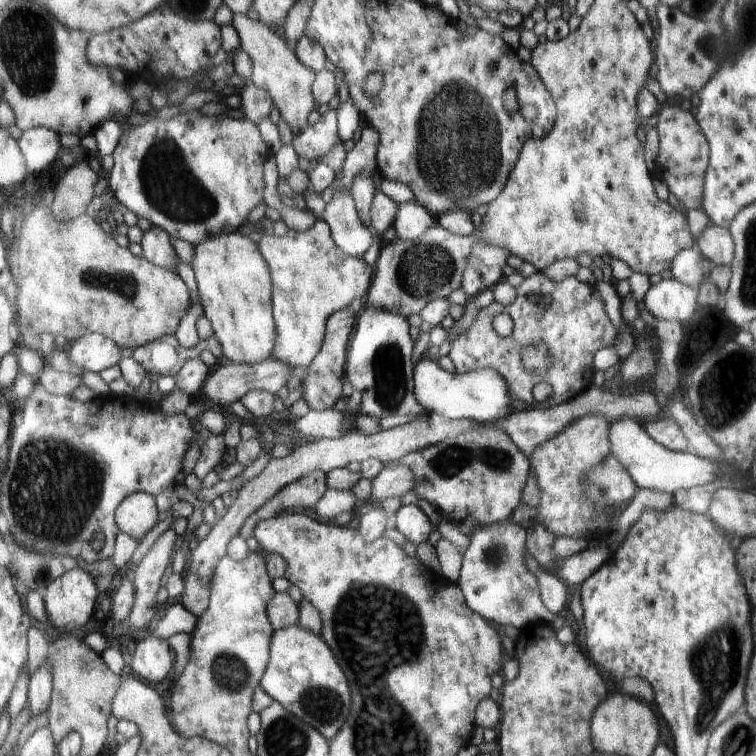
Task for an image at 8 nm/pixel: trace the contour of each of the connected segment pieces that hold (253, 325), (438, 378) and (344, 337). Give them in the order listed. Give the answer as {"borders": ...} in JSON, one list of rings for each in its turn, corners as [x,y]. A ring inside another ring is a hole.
{"borders":[[[[238,231],[220,233],[217,237],[210,237],[209,240],[194,245],[194,252],[192,266],[199,282],[200,301],[224,348],[223,359],[251,365],[266,360],[271,356],[275,345],[276,327],[271,303],[272,277],[269,264],[258,246],[258,237],[242,235]]],[[[424,356],[414,365],[414,384],[417,401],[423,410],[447,419],[472,419],[484,424],[493,423],[506,413],[511,413],[512,398],[507,392],[505,380],[492,369],[450,373]]],[[[350,306],[345,309],[337,310],[328,320],[328,324],[325,326],[325,340],[321,346],[321,352],[314,357],[312,365],[309,366],[308,374],[302,381],[303,398],[308,403],[308,406],[313,411],[318,410],[330,410],[334,406],[334,402],[342,396],[342,390],[344,390],[344,364],[348,364],[346,360],[346,350],[348,348],[348,340],[350,338],[350,332],[354,328],[355,314]]]]}

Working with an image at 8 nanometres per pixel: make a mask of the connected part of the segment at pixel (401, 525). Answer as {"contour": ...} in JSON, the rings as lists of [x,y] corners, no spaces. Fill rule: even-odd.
{"contour":[[[416,505],[401,506],[395,514],[395,525],[405,536],[405,540],[409,540],[416,546],[421,542],[426,542],[428,534],[432,532],[430,520]]]}

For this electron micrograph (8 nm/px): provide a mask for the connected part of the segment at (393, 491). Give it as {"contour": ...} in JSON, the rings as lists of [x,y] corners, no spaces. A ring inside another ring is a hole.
{"contour":[[[384,464],[379,474],[372,479],[373,492],[371,502],[398,498],[416,486],[413,472],[408,467],[391,467]]]}

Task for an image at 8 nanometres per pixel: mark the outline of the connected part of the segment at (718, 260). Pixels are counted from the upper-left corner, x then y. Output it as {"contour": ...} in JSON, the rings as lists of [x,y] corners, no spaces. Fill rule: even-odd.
{"contour":[[[711,223],[698,235],[701,255],[714,265],[730,265],[735,253],[735,244],[729,229]]]}

